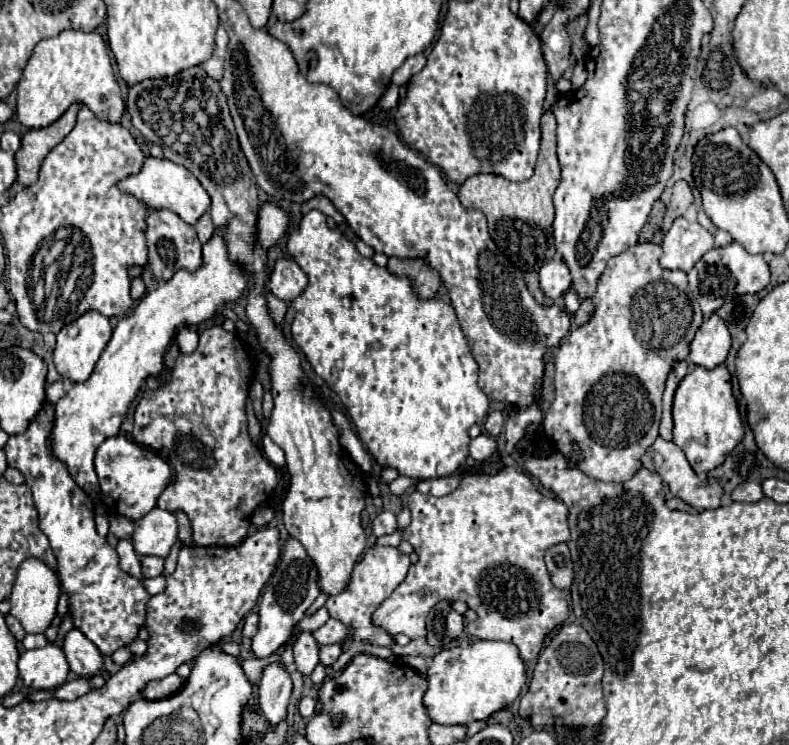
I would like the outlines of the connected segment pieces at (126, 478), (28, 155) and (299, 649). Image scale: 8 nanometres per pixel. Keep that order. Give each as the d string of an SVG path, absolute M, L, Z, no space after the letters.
M124 434L112 436L102 442L96 452L96 474L100 478L104 502L116 506L116 512L128 516L128 520L140 520L140 516L148 514L156 506L156 500L164 492L164 488L172 484L170 464L160 454L136 444Z
M72 104L60 120L52 122L46 128L30 130L26 136L22 136L22 148L16 152L16 166L18 166L18 182L24 186L30 186L38 180L38 172L42 166L42 160L46 154L58 146L74 128L76 124L76 112L80 110L80 104Z
M302 632L294 644L294 662L300 674L308 676L318 664L318 646L310 632Z

